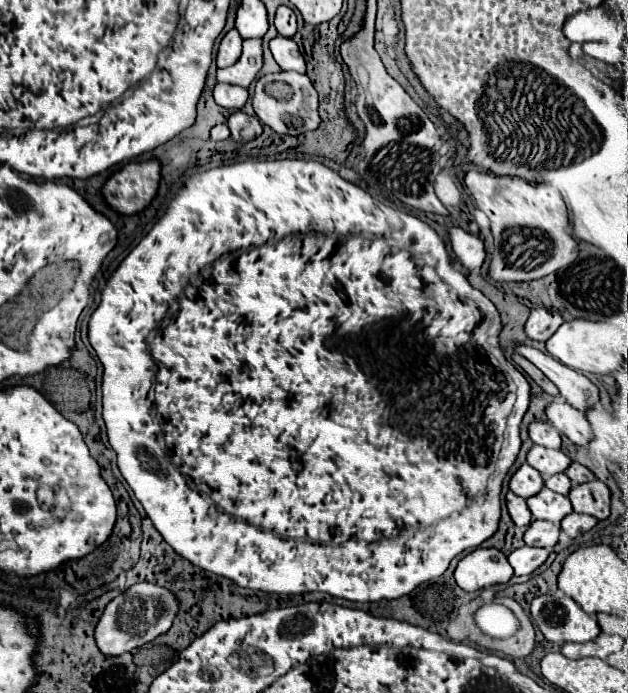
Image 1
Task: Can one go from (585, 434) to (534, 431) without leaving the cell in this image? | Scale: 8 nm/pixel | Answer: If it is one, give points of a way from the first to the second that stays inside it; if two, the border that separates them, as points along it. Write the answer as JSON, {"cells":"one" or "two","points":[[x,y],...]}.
{"cells":"two","points":[[546,419],[546,421],[549,421],[560,432],[560,435],[562,435],[563,437]]}

